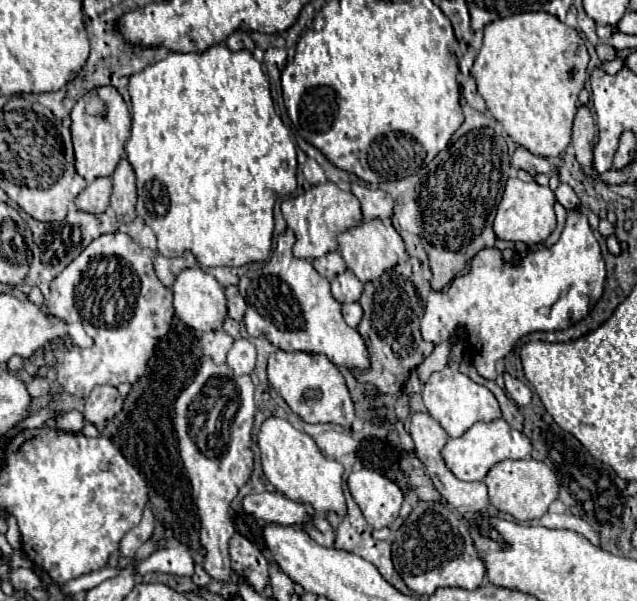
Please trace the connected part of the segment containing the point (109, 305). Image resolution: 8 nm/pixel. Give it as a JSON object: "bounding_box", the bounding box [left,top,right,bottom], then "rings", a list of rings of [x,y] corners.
{"bounding_box":[45,231,173,397],"rings":[[[117,231],[101,235],[91,241],[91,245],[85,247],[83,253],[51,283],[51,295],[45,305],[47,311],[59,319],[65,319],[67,323],[81,323],[87,335],[93,339],[93,347],[89,349],[79,349],[65,343],[65,349],[55,351],[59,359],[57,379],[67,393],[87,397],[95,385],[107,383],[117,387],[121,383],[135,383],[143,375],[157,341],[169,333],[173,319],[173,293],[157,279],[153,271],[153,255],[155,251],[139,247],[127,233]]]}

